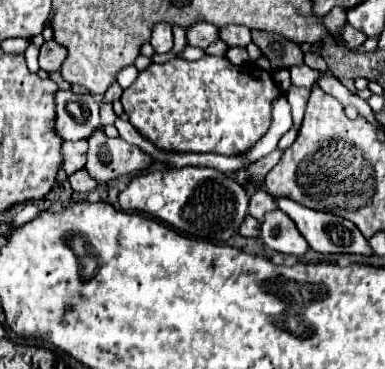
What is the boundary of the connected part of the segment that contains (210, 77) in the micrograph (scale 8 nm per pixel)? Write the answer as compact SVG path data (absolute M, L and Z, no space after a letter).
M205 55L199 61L169 59L165 63L151 63L121 95L129 123L151 141L157 149L173 153L219 153L241 155L249 151L271 127L271 105L279 99L283 89L275 83L269 71L259 69L255 63L233 65L227 57Z

